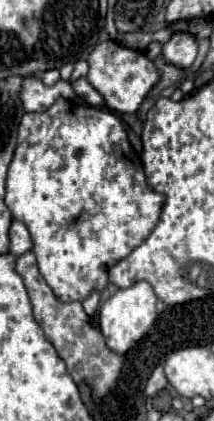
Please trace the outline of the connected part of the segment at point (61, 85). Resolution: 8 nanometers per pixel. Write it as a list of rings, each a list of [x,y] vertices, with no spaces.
[[[28,77],[28,79],[24,79],[24,87],[22,87],[20,97],[22,97],[26,111],[44,111],[58,97],[74,99],[74,91],[72,91],[70,83],[62,81],[62,79],[56,81],[52,87],[48,87],[38,77]]]

